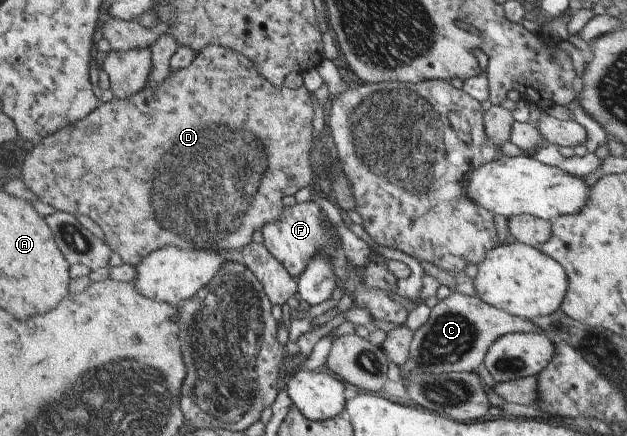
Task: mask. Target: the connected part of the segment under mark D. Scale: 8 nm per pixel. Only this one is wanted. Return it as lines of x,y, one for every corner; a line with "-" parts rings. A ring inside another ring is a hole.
209,45
206,46
199,54
197,58
187,67
178,71
173,71
170,75
156,87
146,87
141,92
134,94
133,96
127,98
117,98
114,97
106,103
100,103
100,105
91,113
87,118
81,119
71,125
67,125
62,129
59,129
57,132
48,134
40,143
36,143
33,146
33,150
30,151
22,165
21,181
31,190
41,202
49,204
57,211
67,211
68,213
73,214
83,214
87,215
91,220
93,220
98,226
103,230
105,240
107,244
112,248
114,252
120,256
123,262
128,265
139,266
144,258
147,258
151,253
155,253
156,250
163,248
164,246
177,245
185,250
209,250
213,249
216,251
233,251
238,252
245,248
249,243
251,243
251,238
255,234
255,230
263,228
266,224
275,222
280,216
281,213
285,210
285,198
289,198
289,195
296,195
301,189
305,187
314,187
314,168
313,168
313,159
312,159
312,150
314,149
315,143
317,140
314,138
315,132
313,130
313,116
315,116
315,102
311,98
311,91
307,90
305,86
301,85
296,89
286,88
285,86
275,86
268,78
265,78
265,75
260,71
260,68
248,57
238,53
237,51
231,50
225,45
-
225,186
231,186
235,192
249,192
255,196
255,200
251,200
251,206
249,210
235,210
235,202
225,202
-
235,212
247,212
243,216
243,226
235,232

